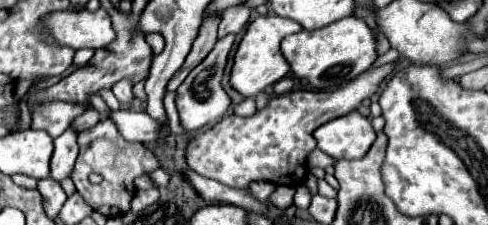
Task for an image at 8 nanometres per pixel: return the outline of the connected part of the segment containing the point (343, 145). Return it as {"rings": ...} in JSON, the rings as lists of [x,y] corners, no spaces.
{"rings":[[[358,111],[328,121],[314,131],[314,137],[318,149],[334,159],[362,159],[376,141],[370,119],[362,117]]]}

